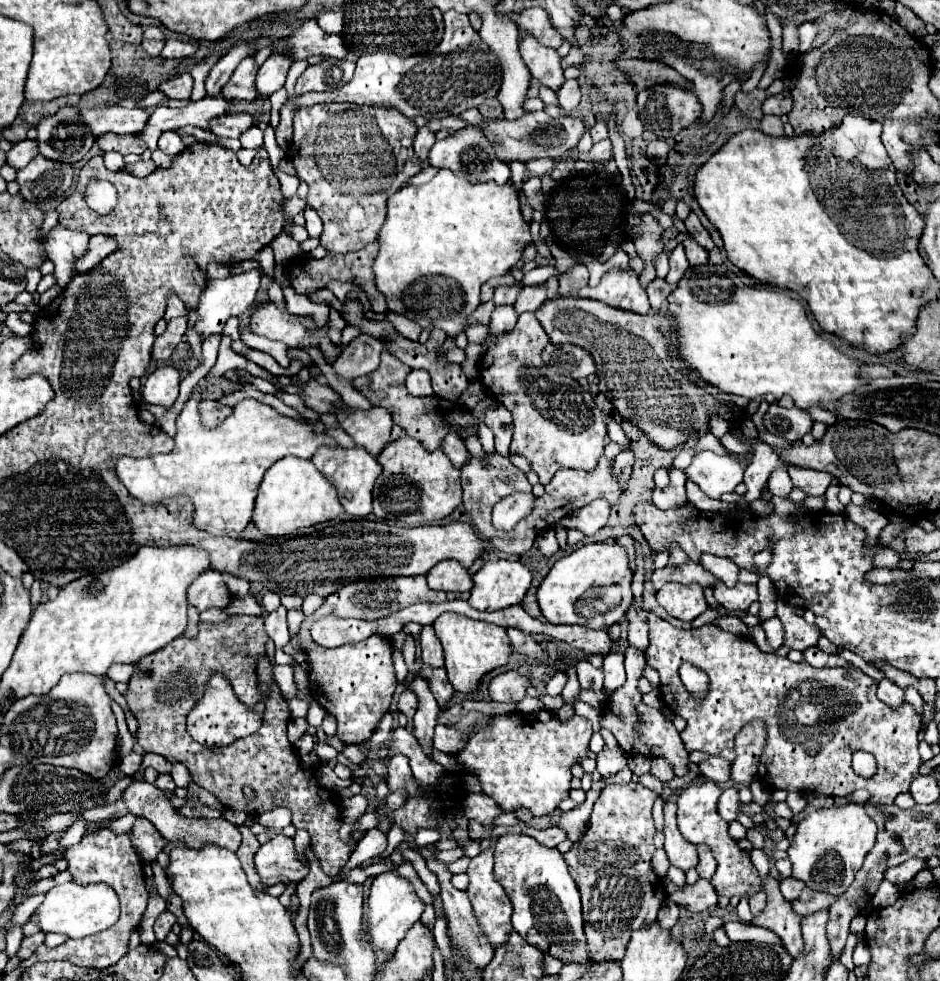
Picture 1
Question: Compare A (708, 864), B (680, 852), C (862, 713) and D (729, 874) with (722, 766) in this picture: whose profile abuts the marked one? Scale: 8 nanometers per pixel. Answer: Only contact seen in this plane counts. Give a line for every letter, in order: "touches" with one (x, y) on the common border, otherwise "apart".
A: apart
B: apart
C: touches (720, 756)
D: touches (709, 779)

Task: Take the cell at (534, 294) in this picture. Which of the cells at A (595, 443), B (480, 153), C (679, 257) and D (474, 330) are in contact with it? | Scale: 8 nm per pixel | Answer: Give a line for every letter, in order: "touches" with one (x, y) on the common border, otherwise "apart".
A: touches (527, 311)
B: apart
C: apart
D: apart

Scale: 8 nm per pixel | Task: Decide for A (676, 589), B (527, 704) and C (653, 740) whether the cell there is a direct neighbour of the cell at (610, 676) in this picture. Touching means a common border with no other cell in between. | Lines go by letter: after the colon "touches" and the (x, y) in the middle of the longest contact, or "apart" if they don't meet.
A: apart
B: apart
C: touches (625, 675)

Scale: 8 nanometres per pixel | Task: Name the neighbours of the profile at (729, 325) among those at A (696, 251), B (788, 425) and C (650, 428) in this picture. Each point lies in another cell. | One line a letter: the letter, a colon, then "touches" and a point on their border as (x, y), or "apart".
A: touches (698, 265)
B: touches (799, 408)
C: touches (676, 334)

